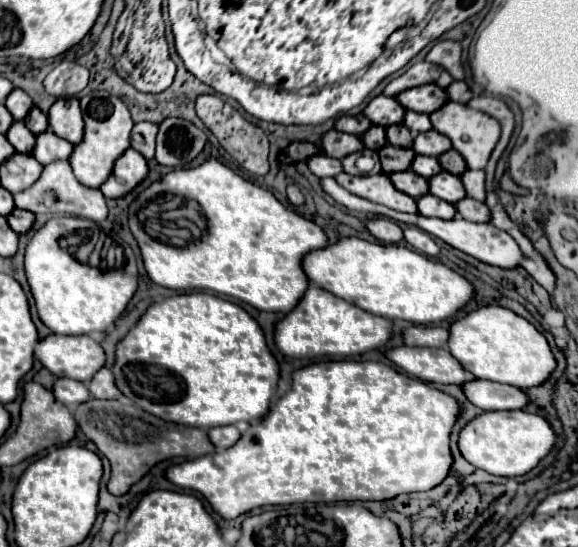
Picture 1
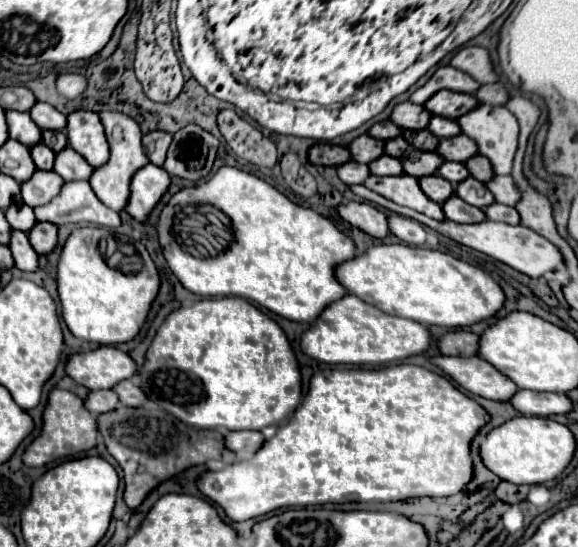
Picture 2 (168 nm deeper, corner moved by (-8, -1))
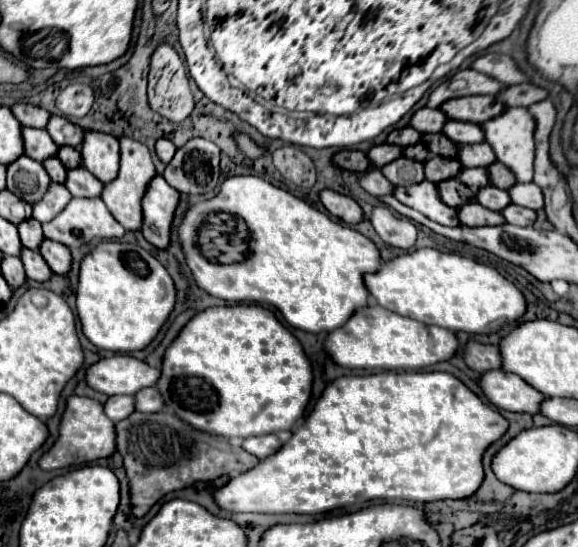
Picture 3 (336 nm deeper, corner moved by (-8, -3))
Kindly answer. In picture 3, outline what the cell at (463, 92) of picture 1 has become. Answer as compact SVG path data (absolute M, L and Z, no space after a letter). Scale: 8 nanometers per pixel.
M520 83L504 89L498 95L506 107L530 107L542 99L548 97L548 91L542 87L536 87L532 83Z

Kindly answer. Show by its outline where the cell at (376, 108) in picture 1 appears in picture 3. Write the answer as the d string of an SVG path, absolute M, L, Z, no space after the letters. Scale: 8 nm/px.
M424 107L420 111L414 113L410 125L414 129L418 129L420 133L440 133L446 125L448 117L442 109L430 109L430 107Z

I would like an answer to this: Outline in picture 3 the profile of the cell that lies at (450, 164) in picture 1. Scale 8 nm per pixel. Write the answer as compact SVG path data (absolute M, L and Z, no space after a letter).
M496 161L494 165L488 167L488 173L490 173L490 183L498 189L510 189L514 183L516 183L516 177L514 173L500 161Z

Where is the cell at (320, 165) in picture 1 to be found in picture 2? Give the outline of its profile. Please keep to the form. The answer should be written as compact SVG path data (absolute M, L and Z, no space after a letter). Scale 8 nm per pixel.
M348 161L348 163L342 163L336 167L336 173L338 177L346 183L346 185L354 185L354 183L362 183L370 171L368 171L368 165L362 165L362 163L356 163L356 161Z

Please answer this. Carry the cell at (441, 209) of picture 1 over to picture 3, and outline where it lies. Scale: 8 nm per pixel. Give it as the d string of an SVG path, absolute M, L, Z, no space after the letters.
M472 201L470 205L466 205L466 209L460 209L458 217L460 217L460 223L468 225L468 227L502 225L506 221L500 211L490 211L486 207L482 207L478 201Z

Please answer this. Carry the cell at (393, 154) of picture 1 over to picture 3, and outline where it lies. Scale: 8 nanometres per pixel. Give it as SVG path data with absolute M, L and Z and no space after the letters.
M430 157L424 163L424 167L426 167L426 179L432 183L454 179L462 171L462 163L458 159L446 159L446 157Z

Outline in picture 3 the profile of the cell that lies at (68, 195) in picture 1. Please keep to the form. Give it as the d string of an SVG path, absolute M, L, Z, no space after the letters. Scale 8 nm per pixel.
M74 197L70 205L66 205L66 209L54 221L50 221L50 225L42 225L42 227L46 239L58 241L70 249L84 247L94 239L122 239L122 235L126 233L122 225L112 217L112 213L106 209L102 199L78 199L78 197Z

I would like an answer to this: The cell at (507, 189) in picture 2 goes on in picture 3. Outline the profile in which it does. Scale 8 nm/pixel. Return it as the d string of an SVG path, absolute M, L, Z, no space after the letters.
M516 183L514 189L508 191L512 197L512 203L518 203L522 207L530 209L544 209L544 195L542 189L536 183Z

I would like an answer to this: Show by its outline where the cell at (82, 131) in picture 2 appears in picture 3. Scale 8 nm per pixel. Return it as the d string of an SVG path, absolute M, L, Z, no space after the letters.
M86 131L80 153L82 153L82 165L94 177L98 177L102 183L114 181L114 177L118 175L118 163L120 163L118 139L106 137L104 133Z

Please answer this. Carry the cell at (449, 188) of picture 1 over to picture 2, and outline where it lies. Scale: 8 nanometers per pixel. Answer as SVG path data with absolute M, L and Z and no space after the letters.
M466 177L464 181L460 181L458 185L456 185L456 191L454 191L462 201L466 201L468 205L474 205L474 207L480 207L480 209L484 209L484 207L488 207L492 201L494 201L494 197L492 197L492 193L480 183L480 181L476 181L474 177Z

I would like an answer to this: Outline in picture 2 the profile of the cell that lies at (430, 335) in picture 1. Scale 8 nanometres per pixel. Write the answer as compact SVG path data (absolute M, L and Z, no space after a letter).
M448 331L438 339L438 349L442 355L472 357L478 349L478 335L470 331Z

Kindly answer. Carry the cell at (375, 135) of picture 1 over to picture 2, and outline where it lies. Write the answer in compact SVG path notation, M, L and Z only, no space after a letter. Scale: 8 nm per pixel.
M402 137L388 139L386 145L384 145L384 153L390 155L390 157L402 157L408 149L410 149L410 147L408 147L408 143L406 143Z

